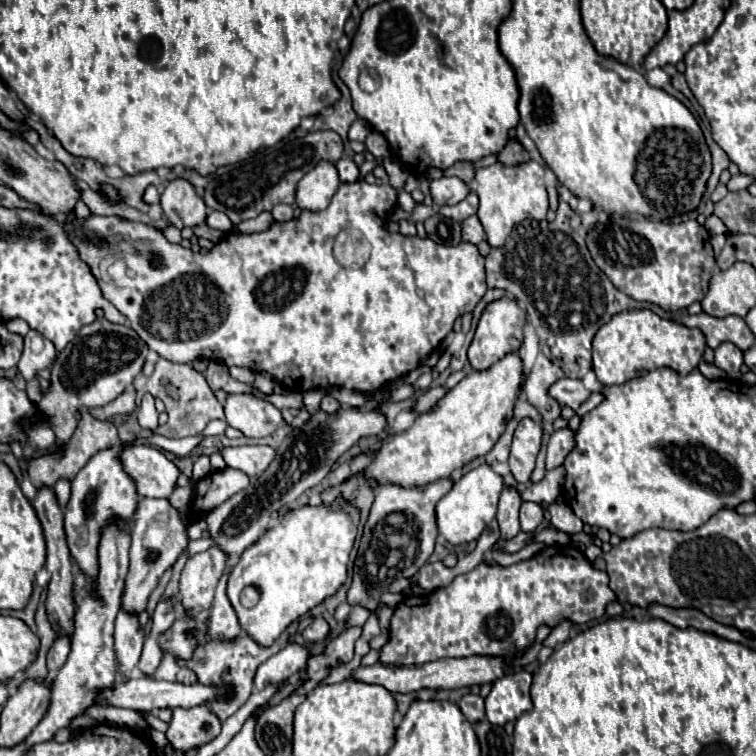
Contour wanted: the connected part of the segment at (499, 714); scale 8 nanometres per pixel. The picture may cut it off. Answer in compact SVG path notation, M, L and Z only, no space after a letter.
M526 670L506 672L506 676L498 678L486 698L486 720L496 726L504 726L520 714L530 712L530 684L532 676Z

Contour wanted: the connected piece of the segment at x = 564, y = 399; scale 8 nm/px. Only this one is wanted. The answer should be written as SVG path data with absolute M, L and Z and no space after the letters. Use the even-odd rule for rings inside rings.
M562 378L550 388L550 396L556 398L562 406L570 406L570 408L578 410L578 406L590 398L590 390L584 388L582 380Z

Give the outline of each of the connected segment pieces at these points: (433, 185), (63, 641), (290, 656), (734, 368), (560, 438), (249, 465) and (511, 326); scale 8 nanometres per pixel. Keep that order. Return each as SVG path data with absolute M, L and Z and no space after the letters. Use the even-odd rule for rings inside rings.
M438 178L430 182L430 192L438 206L446 206L462 202L470 194L470 188L460 178Z
M60 634L48 652L48 668L60 670L68 658L68 652L70 652L70 638L68 634Z
M290 642L286 648L282 648L278 654L274 654L272 658L268 658L264 664L258 666L258 672L254 676L256 690L262 690L272 682L288 680L306 666L308 658L310 658L310 648L306 644Z
M724 342L716 348L716 358L714 358L714 364L726 372L728 378L732 380L740 380L742 378L742 372L740 372L740 366L744 364L744 356L742 356L742 350L738 350L734 344L730 342Z
M562 428L550 436L548 450L546 450L546 470L552 470L564 464L566 456L572 452L572 446L576 446L574 434L576 432L570 428Z
M238 446L224 448L222 458L234 470L240 470L248 476L260 476L274 458L274 448L270 446Z
M502 298L502 300L496 300L492 304L486 306L480 322L478 322L478 328L476 328L476 334L474 334L474 340L468 348L468 360L472 364L474 370L488 370L494 362L498 362L504 354L508 352L516 352L520 342L522 342L522 326L524 326L524 320L526 320L526 314L524 310L508 300L508 298Z

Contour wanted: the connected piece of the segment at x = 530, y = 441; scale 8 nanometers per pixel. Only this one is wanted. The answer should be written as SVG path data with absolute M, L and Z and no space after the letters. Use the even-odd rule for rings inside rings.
M524 418L514 432L508 464L518 482L530 480L530 474L536 466L536 456L542 446L542 432L542 424L534 422L532 418Z

